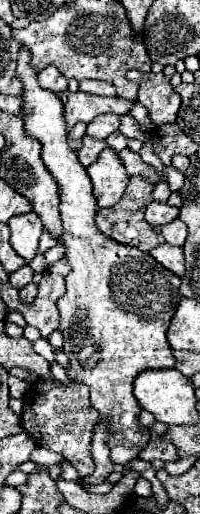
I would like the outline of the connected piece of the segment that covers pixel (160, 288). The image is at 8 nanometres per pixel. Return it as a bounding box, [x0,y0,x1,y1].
[18,48,180,464]

